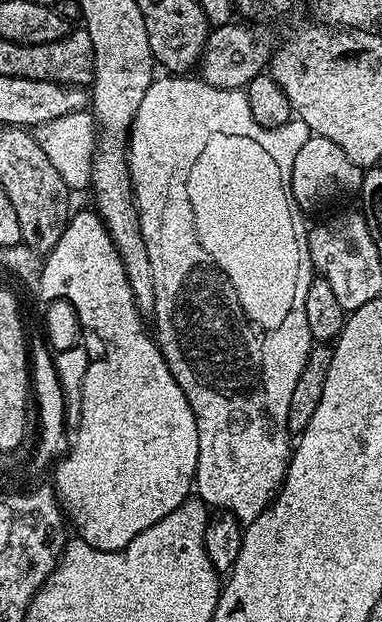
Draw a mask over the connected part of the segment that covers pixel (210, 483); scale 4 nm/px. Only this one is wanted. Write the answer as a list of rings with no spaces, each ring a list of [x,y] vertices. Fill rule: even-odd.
[[[195,76],[165,77],[169,78],[154,77],[151,88],[147,88],[147,96],[143,96],[143,104],[139,104],[139,112],[135,114],[133,128],[129,131],[127,147],[133,195],[137,197],[143,240],[147,244],[147,256],[151,256],[151,272],[155,276],[155,341],[161,347],[161,355],[167,360],[179,388],[183,388],[191,404],[191,412],[197,417],[199,460],[195,479],[196,497],[206,506],[233,513],[242,524],[248,524],[269,507],[285,480],[291,453],[287,408],[291,408],[291,392],[315,345],[313,334],[307,328],[307,312],[303,308],[307,292],[301,282],[301,278],[310,277],[311,270],[303,257],[302,235],[301,238],[297,235],[297,226],[293,223],[295,203],[291,192],[291,168],[295,168],[295,156],[311,135],[307,124],[303,124],[303,120],[296,116],[279,128],[263,128],[263,124],[251,116],[244,89],[215,88]]]

